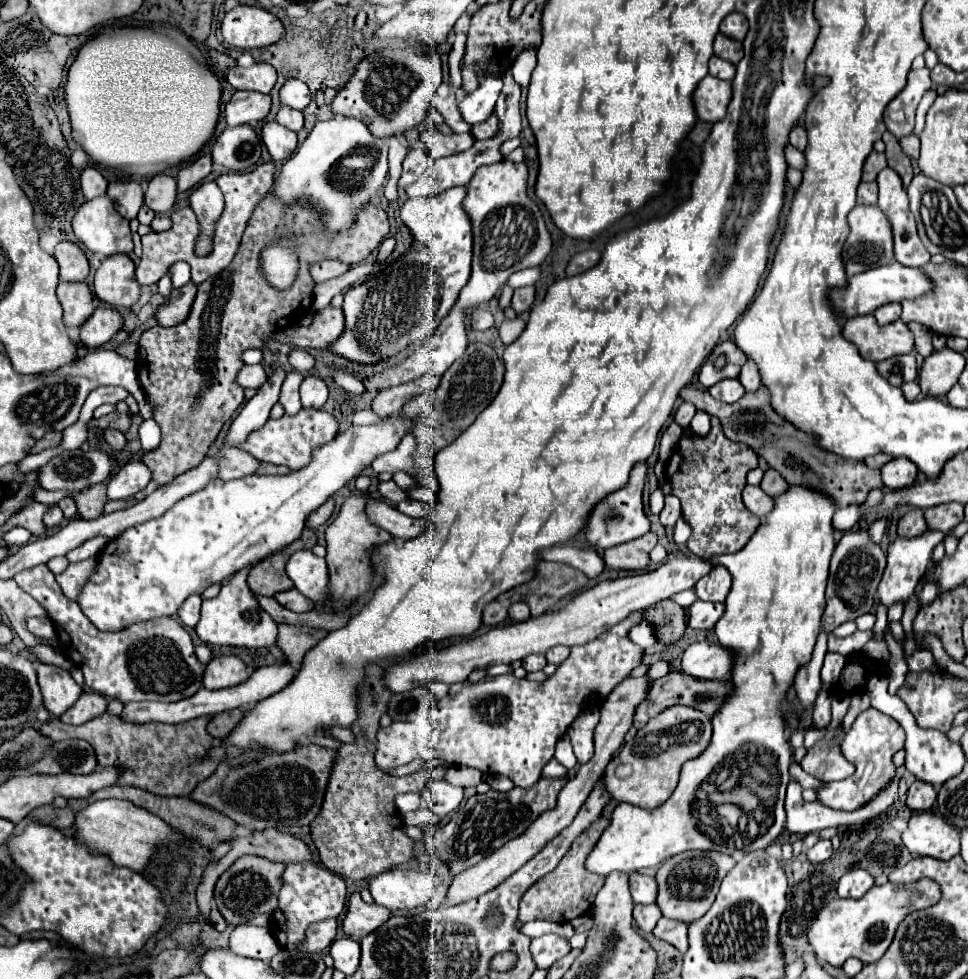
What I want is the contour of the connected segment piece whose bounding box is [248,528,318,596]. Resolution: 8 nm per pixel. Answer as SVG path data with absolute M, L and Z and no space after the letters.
M306 528L300 536L300 540L296 540L294 544L290 544L288 548L268 556L266 560L258 562L250 572L248 572L248 588L258 594L258 596L274 596L278 592L290 590L294 588L292 580L288 578L284 566L288 562L288 558L298 552L304 550L304 546L314 546L318 542L314 530Z

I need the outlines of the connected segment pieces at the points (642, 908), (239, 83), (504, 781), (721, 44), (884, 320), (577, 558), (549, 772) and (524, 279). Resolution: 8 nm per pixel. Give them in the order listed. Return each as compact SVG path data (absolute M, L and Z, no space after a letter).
M634 904L634 922L640 930L652 932L658 920L662 918L662 912L656 904Z
M254 64L250 68L232 68L226 80L236 90L254 90L262 94L270 94L276 84L276 70L270 64Z
M486 776L486 782L490 784L492 790L498 790L498 792L508 792L514 788L514 784L504 776Z
M724 34L716 36L716 40L714 40L714 54L724 58L724 60L728 60L728 62L732 62L732 64L738 64L740 58L744 56L742 44L732 40L732 38L728 38L728 36L724 36Z
M894 302L894 304L880 306L880 308L874 312L874 318L878 320L878 324L880 324L880 326L884 326L884 324L890 324L890 322L898 320L898 318L900 318L900 314L902 314L902 306L900 306L898 302Z
M570 544L546 548L544 552L540 552L540 560L564 562L564 564L584 572L588 578L596 578L604 570L604 562L594 550L582 550L582 548L576 548L576 546L570 546Z
M552 758L552 760L544 766L542 776L546 776L546 778L568 778L568 770L566 770L556 758Z
M536 266L536 268L526 268L526 270L520 270L520 272L512 274L512 276L508 278L508 286L520 288L520 286L536 284L538 280L540 280L540 266Z

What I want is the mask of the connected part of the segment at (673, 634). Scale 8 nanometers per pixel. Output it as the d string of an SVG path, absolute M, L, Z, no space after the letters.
M662 600L644 610L644 622L648 622L656 634L656 642L664 648L674 646L686 632L686 608L672 602Z

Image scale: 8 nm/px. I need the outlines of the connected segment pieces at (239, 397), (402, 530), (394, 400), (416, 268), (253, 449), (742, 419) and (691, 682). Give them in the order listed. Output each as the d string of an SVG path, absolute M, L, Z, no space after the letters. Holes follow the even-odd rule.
M272 192L260 200L252 212L252 218L248 220L232 264L198 286L188 320L174 328L154 326L140 338L136 370L148 396L156 404L154 420L162 430L162 442L156 450L142 456L144 464L148 464L152 470L150 484L128 500L106 502L104 514L138 504L158 486L174 480L206 458L222 426L244 402L244 390L236 384L236 374L244 366L238 358L240 352L248 348L262 348L266 342L264 338L272 334L272 330L298 326L300 320L310 312L314 290L314 280L310 276L312 262L336 258L350 266L358 264L372 256L378 244L388 238L388 228L386 212L374 204L366 204L360 212L356 212L356 220L348 232L328 234L320 224L320 214L312 210L308 200L296 200L288 206ZM282 238L296 240L300 272L290 288L276 290L264 280L264 276L260 276L260 250L276 244L276 240Z
M370 500L366 510L368 510L368 518L374 524L384 528L392 536L404 538L404 540L420 536L424 530L428 530L428 524L432 524L432 520L416 520L416 518L404 516L402 512L398 512L396 508L380 500Z
M422 376L420 380L412 380L408 384L398 384L392 388L386 388L384 392L378 392L378 396L372 402L372 410L378 416L394 416L402 410L402 406L412 400L414 396L420 396L424 392L432 392L440 386L440 376Z
M456 186L456 188L450 188L450 190L442 192L442 194L438 194L438 196L414 198L414 200L406 200L406 202L402 204L402 208L400 208L400 220L402 220L402 222L406 224L406 228L410 230L414 242L412 242L410 250L408 250L404 256L400 256L398 260L392 260L390 264L382 266L382 268L380 268L376 274L372 274L366 282L362 282L360 286L352 286L352 288L346 292L346 296L344 296L344 306L342 306L342 308L344 308L344 318L346 318L346 328L344 328L344 332L340 334L340 338L328 346L328 350L330 350L332 354L336 354L336 356L340 356L340 358L346 358L346 360L350 360L350 362L356 362L356 364L378 364L378 362L388 360L390 356L400 354L402 350L406 350L406 348L408 348L410 344L414 344L416 340L428 340L428 338L432 336L434 328L438 326L436 310L438 310L438 304L440 304L440 300L442 300L442 296L440 296L442 286L444 286L448 292L452 292L452 302L450 302L450 308L452 308L452 304L458 300L460 290L464 288L464 284L466 284L468 278L470 278L470 262L472 262L472 224L470 224L466 212L464 212L464 208L462 208L464 196L466 196L466 186Z
M302 408L296 416L284 414L278 420L268 420L262 428L248 434L248 440L240 444L240 448L248 454L252 454L256 460L276 466L288 466L292 470L298 470L310 462L310 454L316 446L330 442L338 434L338 420L324 410L314 408Z
M684 386L680 390L680 398L684 402L694 404L696 410L716 416L720 420L722 430L728 440L746 444L758 456L764 456L764 460L770 464L770 468L780 472L780 476L788 484L816 490L816 492L832 498L836 508L844 508L850 504L862 504L872 488L882 488L880 468L874 470L874 468L868 468L864 464L864 460L846 460L846 458L840 458L840 456L820 448L816 436L812 436L808 432L800 432L798 428L788 424L788 420L784 420L784 416L774 412L774 408L770 404L770 392L766 386L762 386L758 392L744 394L734 404L718 402L708 394L708 390L700 390L700 388L692 388L692 386Z
M670 672L670 674L652 682L652 688L648 688L648 696L636 706L634 726L642 728L650 718L654 718L656 714L660 714L662 710L666 710L674 704L692 706L708 716L714 716L714 712L722 706L728 692L730 692L730 684L726 680L696 680L692 676L682 676L680 672Z

